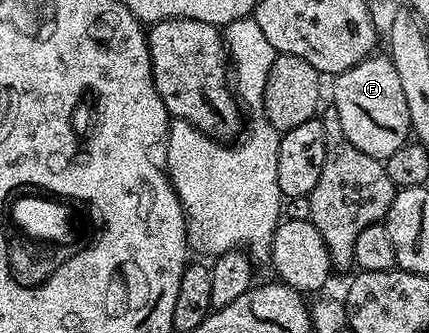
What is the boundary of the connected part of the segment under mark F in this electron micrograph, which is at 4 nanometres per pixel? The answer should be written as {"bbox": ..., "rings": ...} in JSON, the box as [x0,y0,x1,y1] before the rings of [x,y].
{"bbox":[332,52,410,160],"rings":[[[377,52],[364,58],[355,64],[355,68],[347,68],[347,72],[336,75],[332,82],[332,109],[339,112],[339,124],[343,124],[347,140],[351,140],[359,152],[384,160],[391,156],[391,152],[399,152],[404,142],[410,141],[407,99],[403,96],[399,75],[395,73],[395,64],[391,64],[388,53]]]}

